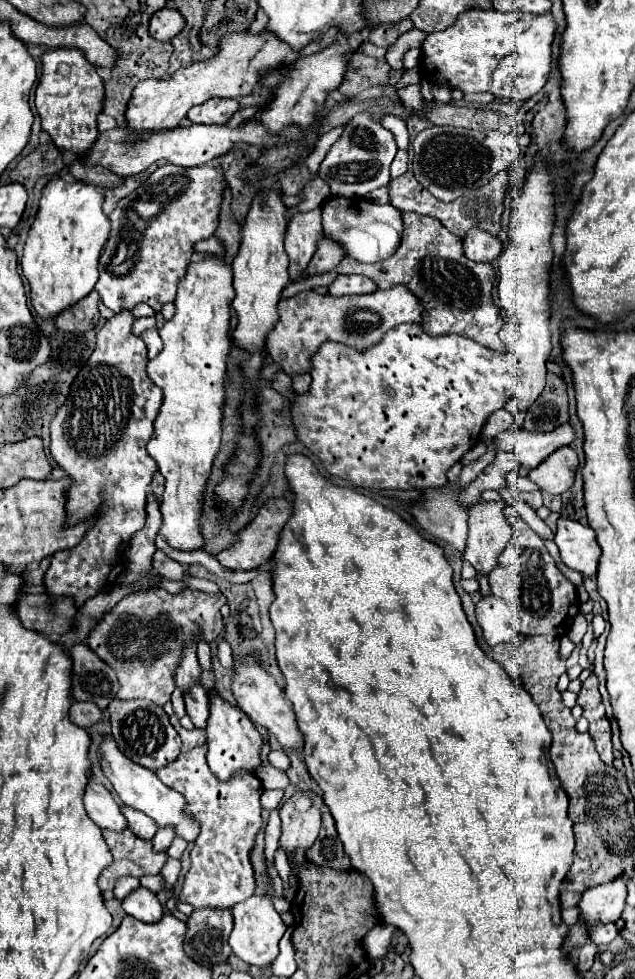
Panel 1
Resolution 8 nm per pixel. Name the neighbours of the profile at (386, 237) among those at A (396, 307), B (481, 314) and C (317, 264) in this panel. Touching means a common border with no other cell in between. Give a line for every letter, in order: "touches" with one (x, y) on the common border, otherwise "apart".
A: apart
B: touches (391, 254)
C: touches (337, 241)

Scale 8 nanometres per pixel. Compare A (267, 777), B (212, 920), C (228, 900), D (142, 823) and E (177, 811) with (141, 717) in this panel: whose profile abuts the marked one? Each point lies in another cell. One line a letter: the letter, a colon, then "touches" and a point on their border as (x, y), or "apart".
A: apart
B: apart
C: touches (170, 762)
D: apart
E: touches (130, 758)

